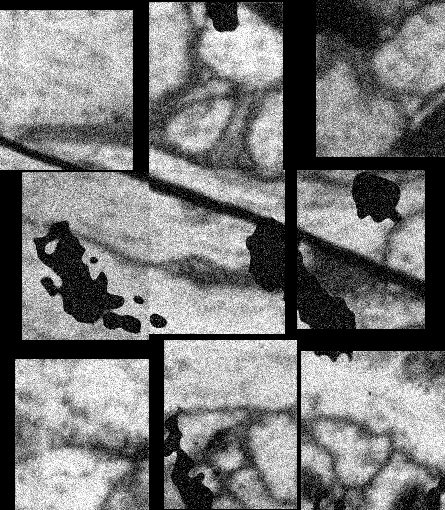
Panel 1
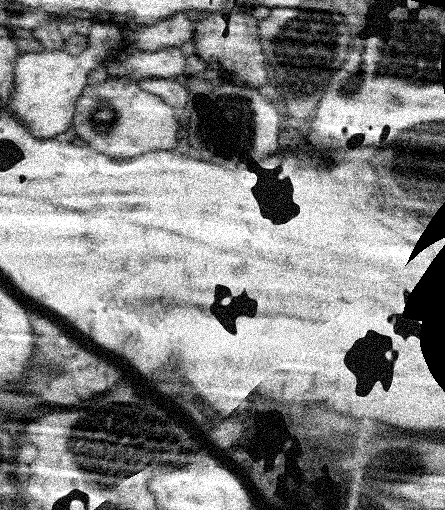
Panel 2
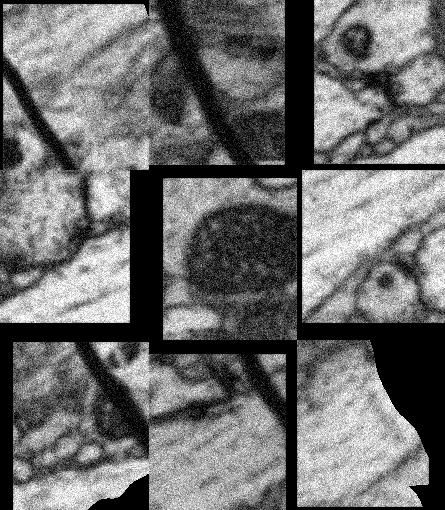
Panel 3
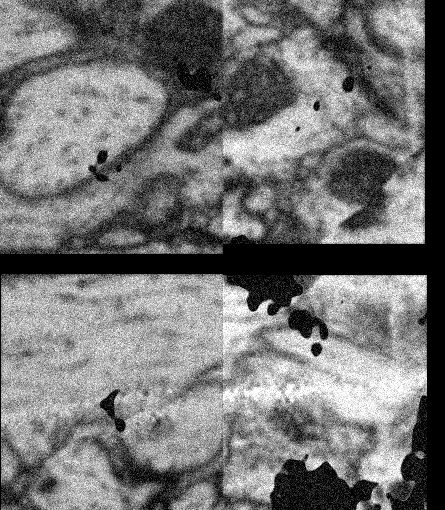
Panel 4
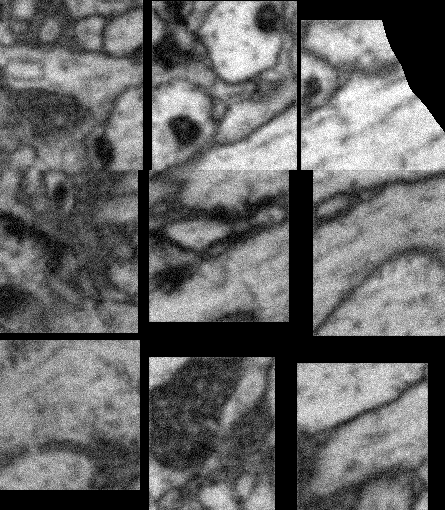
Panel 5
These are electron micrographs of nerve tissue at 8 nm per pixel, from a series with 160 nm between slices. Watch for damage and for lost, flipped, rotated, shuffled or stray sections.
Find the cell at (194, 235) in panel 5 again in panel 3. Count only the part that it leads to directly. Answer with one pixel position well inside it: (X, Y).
(151, 389)

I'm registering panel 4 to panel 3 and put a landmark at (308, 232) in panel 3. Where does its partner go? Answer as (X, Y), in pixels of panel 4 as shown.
(19, 359)

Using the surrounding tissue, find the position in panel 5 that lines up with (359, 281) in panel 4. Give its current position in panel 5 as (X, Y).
(9, 272)

